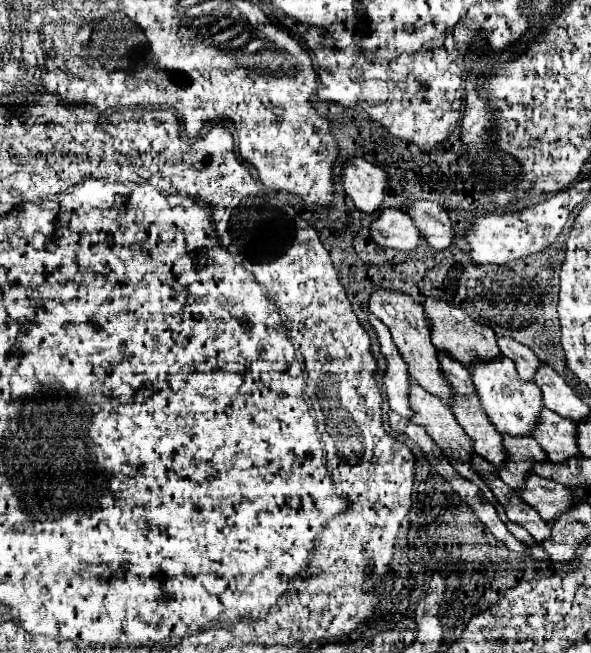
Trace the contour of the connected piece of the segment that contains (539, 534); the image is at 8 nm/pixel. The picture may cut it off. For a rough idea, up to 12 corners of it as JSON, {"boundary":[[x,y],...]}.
{"boundary":[[540,516],[538,520],[526,522],[536,542],[550,536],[550,528]]}

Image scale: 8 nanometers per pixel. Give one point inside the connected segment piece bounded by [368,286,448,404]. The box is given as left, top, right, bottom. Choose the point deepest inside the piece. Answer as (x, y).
(404, 316)

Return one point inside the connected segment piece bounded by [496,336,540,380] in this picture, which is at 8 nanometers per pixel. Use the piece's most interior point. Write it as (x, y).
(526, 361)

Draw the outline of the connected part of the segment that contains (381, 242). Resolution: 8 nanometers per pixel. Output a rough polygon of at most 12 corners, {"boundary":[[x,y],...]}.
{"boundary":[[384,208],[370,226],[382,248],[414,250],[422,236],[408,214]]}

